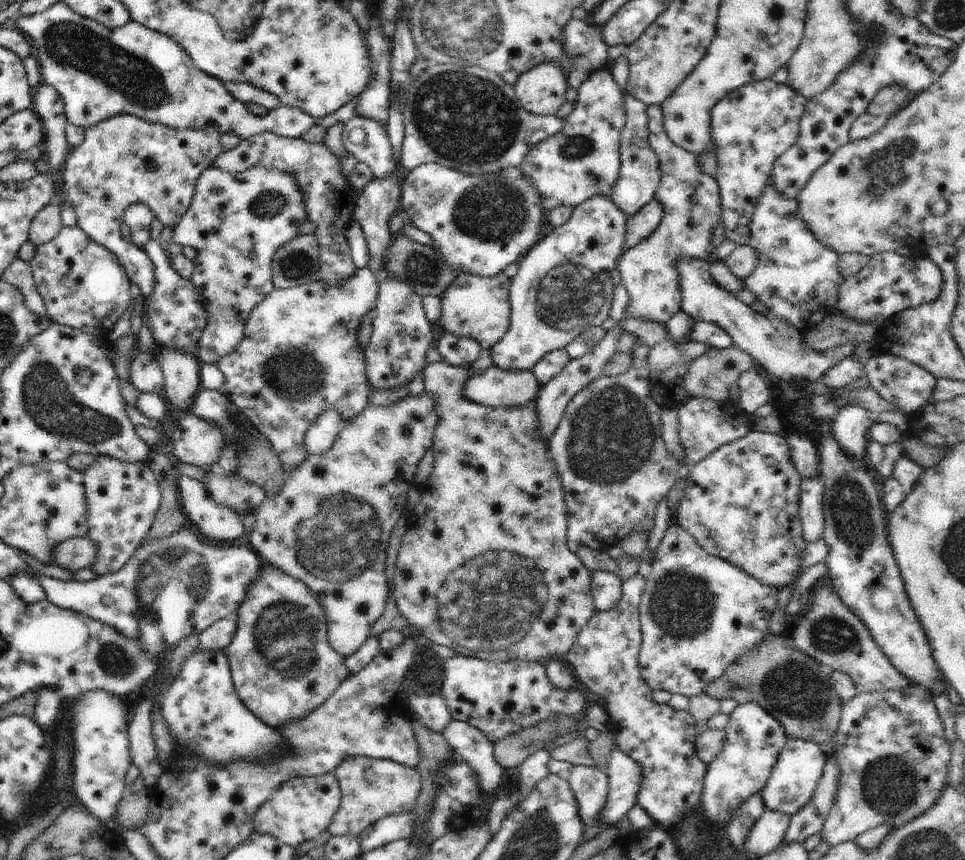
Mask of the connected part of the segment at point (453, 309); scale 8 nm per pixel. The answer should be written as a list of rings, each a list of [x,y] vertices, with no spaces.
[[[504,272],[490,276],[460,273],[458,278],[440,296],[442,316],[438,322],[446,334],[473,338],[482,350],[489,351],[498,344],[510,326],[511,306],[509,290],[512,279]]]

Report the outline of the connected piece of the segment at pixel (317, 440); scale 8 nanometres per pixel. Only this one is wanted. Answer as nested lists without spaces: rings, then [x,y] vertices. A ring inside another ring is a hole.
[[[329,408],[322,412],[310,430],[306,432],[304,444],[310,455],[322,456],[331,446],[334,446],[335,438],[342,427],[340,412]]]

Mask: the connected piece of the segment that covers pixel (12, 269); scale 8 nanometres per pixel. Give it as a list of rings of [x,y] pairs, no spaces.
[[[16,257],[12,264],[6,268],[1,279],[17,288],[24,295],[24,304],[28,310],[32,310],[38,316],[48,318],[50,325],[54,324],[54,320],[50,318],[50,314],[47,314],[43,298],[36,288],[30,263]]]

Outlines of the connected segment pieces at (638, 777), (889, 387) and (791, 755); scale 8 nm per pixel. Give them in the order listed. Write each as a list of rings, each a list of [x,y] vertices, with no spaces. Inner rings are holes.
[[[616,745],[612,748],[608,766],[603,769],[608,774],[609,793],[606,806],[600,814],[600,822],[614,827],[636,804],[642,784],[642,768]]]
[[[877,353],[871,357],[865,364],[864,374],[869,380],[869,384],[874,386],[874,389],[884,400],[894,404],[898,410],[901,410],[906,416],[924,408],[930,402],[936,382],[938,379],[921,366],[916,366],[912,362],[898,358],[893,354]]]
[[[790,738],[780,751],[770,778],[760,792],[766,808],[782,812],[786,816],[798,814],[798,810],[802,810],[802,807],[814,798],[814,790],[822,778],[827,755],[826,747],[810,740]]]

